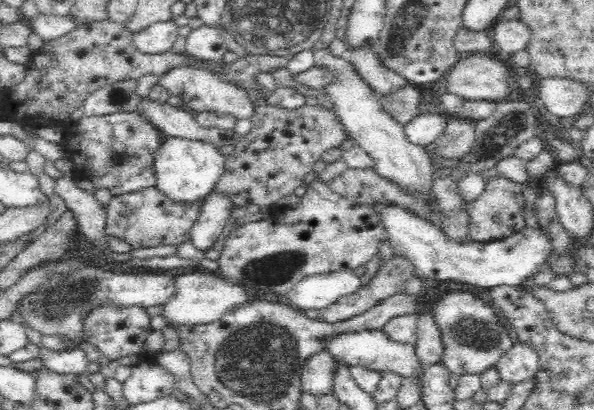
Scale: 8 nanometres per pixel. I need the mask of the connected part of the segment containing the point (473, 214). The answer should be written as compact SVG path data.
M501 176L485 182L485 192L472 203L466 203L468 213L468 238L471 241L500 240L508 235L517 234L525 226L525 198L523 187L518 183L503 179Z

